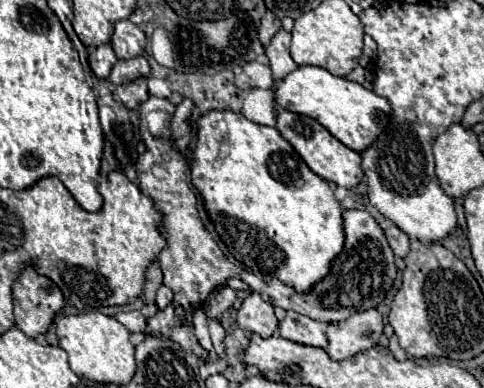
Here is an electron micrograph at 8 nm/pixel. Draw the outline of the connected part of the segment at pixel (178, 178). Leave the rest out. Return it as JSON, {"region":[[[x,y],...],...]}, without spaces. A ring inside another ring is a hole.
{"region":[[[150,97],[148,101],[144,101],[140,105],[140,117],[142,117],[140,135],[142,135],[142,141],[146,143],[148,151],[138,157],[136,171],[138,171],[138,185],[140,185],[142,193],[148,195],[154,201],[154,207],[162,213],[160,233],[166,239],[166,247],[158,253],[156,261],[164,273],[164,285],[170,287],[174,293],[174,303],[178,305],[176,313],[180,315],[186,307],[192,307],[192,309],[202,307],[206,297],[216,287],[222,287],[226,283],[226,279],[230,279],[230,277],[238,277],[242,269],[226,259],[226,255],[218,249],[212,235],[204,229],[200,213],[196,209],[196,197],[186,183],[184,155],[172,147],[168,131],[164,129],[158,135],[152,135],[146,129],[144,117],[150,111],[158,111],[158,109],[174,113],[174,105],[168,99]]]}

